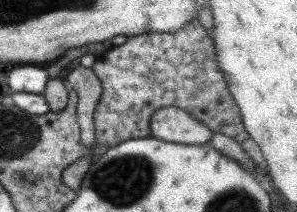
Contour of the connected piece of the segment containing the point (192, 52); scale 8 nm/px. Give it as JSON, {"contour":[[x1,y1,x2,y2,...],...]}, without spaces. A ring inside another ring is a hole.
{"contour":[[192,18,170,33,125,36,121,45,111,46,92,64,101,81,101,96,93,111,94,141,111,148,121,141,150,135,149,119,158,108,176,106,194,116,211,132,232,137,253,163,264,169,266,161,241,122,226,80,216,63,208,31]]}

